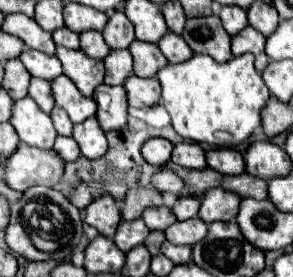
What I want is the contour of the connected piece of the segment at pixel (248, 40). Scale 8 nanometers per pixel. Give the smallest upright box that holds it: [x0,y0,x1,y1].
[232,26,268,72]

